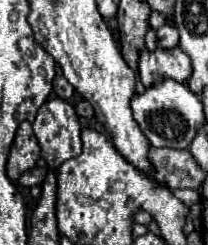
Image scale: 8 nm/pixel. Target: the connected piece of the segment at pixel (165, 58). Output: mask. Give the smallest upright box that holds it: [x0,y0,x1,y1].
[138,48,192,86]

